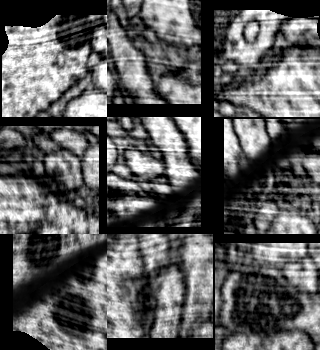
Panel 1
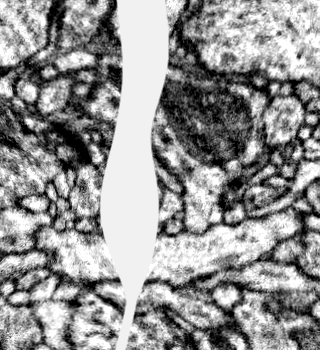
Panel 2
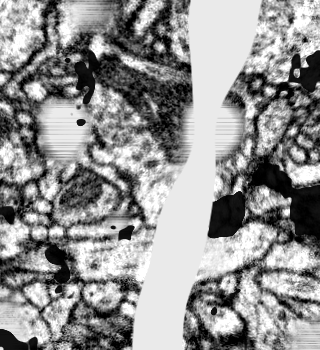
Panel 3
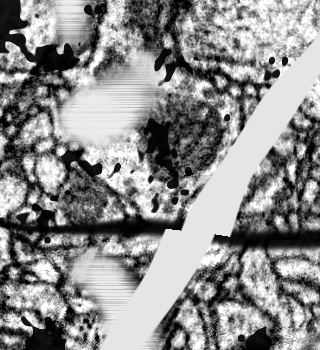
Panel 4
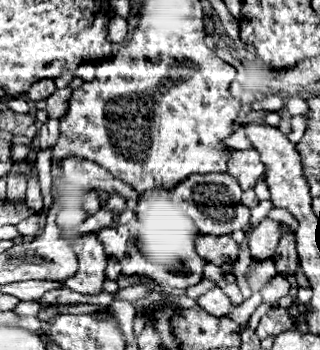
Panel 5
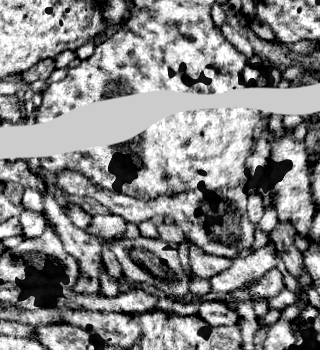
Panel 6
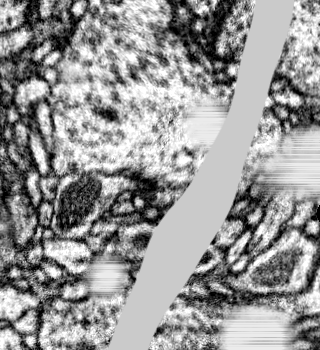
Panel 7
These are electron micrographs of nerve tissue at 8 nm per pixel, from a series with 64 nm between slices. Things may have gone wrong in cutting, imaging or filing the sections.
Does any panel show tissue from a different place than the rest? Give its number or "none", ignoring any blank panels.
1

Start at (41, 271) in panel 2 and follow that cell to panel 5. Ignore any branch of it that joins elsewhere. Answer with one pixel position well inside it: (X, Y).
(285, 260)

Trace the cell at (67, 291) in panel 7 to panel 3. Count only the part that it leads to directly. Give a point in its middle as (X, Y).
(104, 298)

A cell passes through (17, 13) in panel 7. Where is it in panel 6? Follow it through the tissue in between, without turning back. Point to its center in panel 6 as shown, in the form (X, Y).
(289, 1)

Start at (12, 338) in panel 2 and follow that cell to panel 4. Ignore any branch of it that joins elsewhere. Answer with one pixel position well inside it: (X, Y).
(47, 299)

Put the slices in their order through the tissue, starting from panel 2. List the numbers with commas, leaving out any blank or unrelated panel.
2, 3, 4, 5, 6, 7

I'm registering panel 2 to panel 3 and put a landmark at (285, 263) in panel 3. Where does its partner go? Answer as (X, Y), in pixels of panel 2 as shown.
(286, 256)

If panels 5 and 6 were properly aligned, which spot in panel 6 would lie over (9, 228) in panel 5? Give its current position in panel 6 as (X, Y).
(9, 224)

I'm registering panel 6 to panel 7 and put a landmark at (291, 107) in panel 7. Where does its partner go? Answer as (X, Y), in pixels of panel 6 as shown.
(34, 78)

